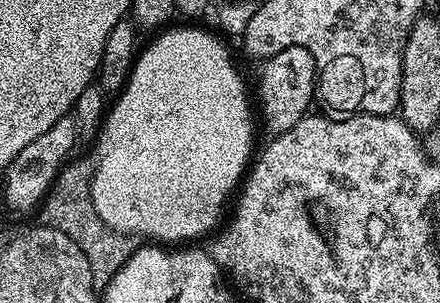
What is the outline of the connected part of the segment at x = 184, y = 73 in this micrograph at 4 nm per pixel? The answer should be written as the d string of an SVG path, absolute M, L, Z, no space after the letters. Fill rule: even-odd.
M191 24L183 25L187 26L164 29L155 36L160 38L153 39L147 47L144 45L136 57L131 77L114 99L115 107L106 111L103 155L98 155L98 166L91 180L91 200L97 216L106 219L107 210L112 210L111 230L171 234L171 244L175 244L175 218L208 232L220 225L219 213L227 197L236 193L252 161L251 145L255 142L247 86L230 52L209 31L194 30Z

